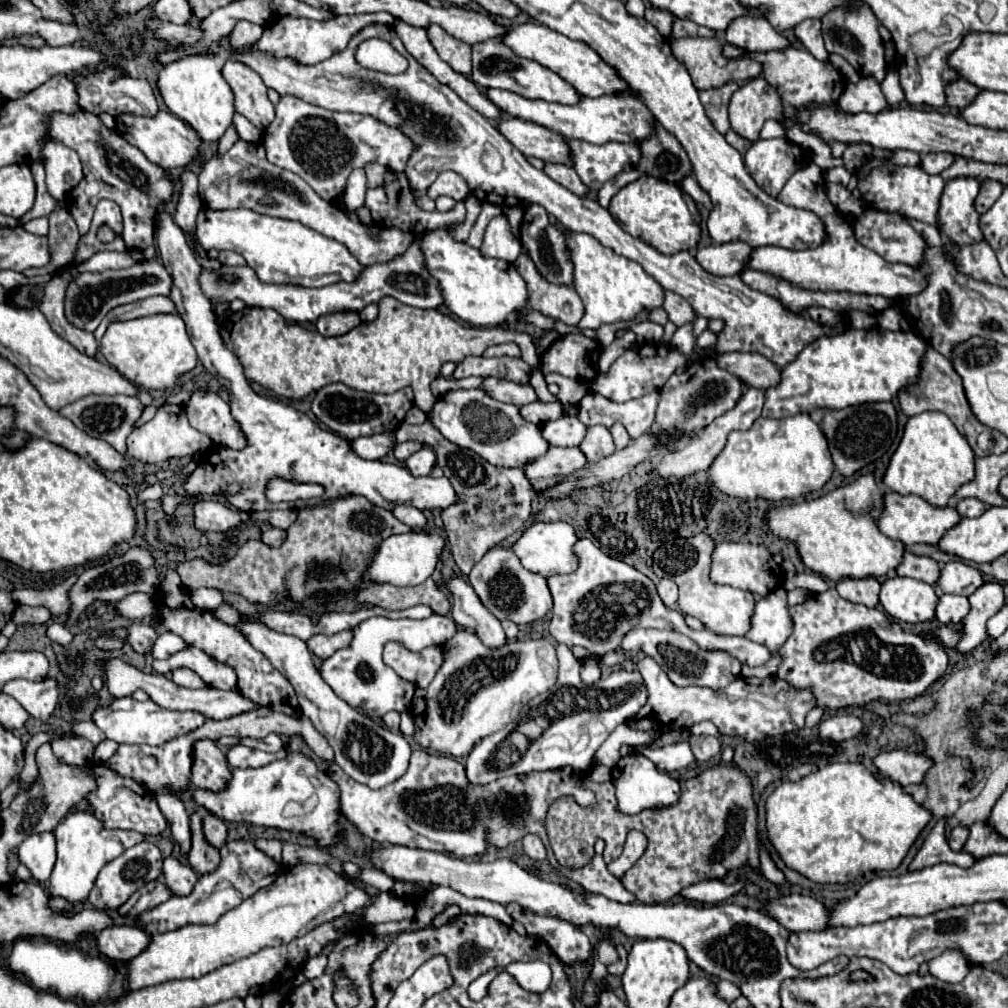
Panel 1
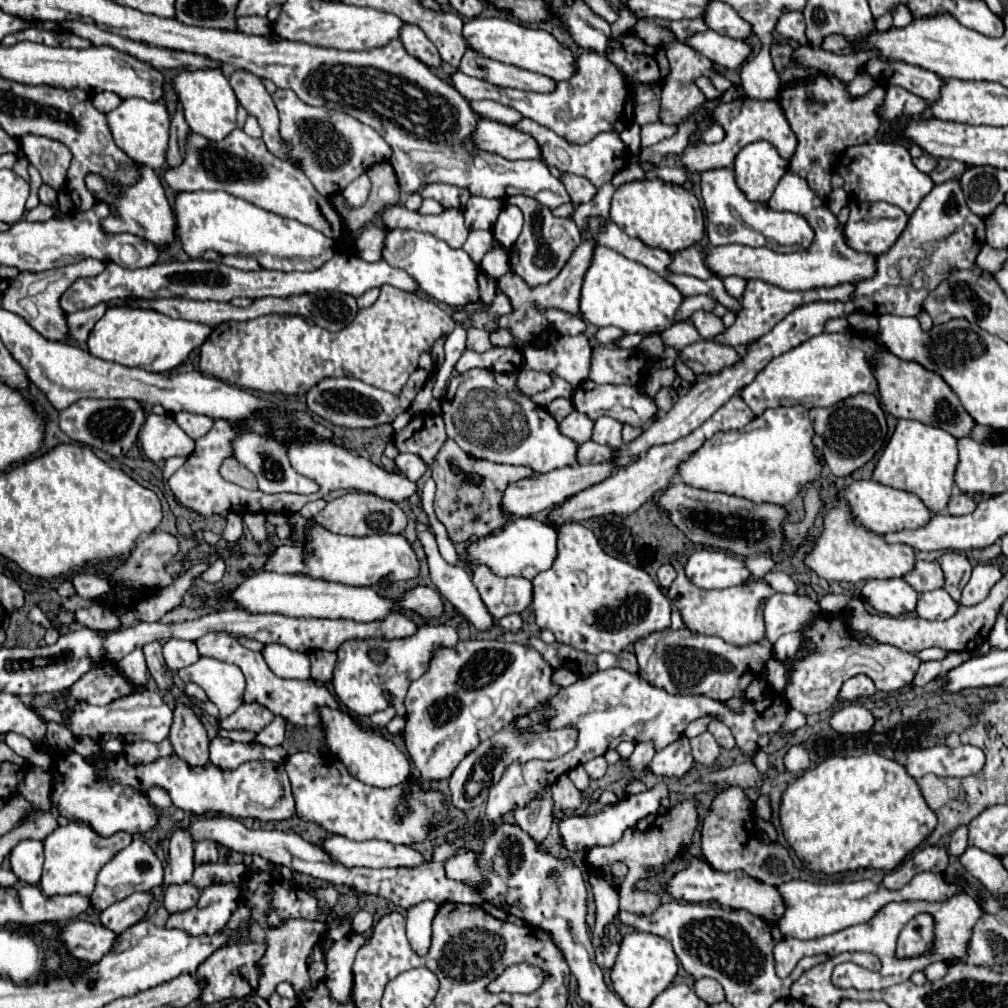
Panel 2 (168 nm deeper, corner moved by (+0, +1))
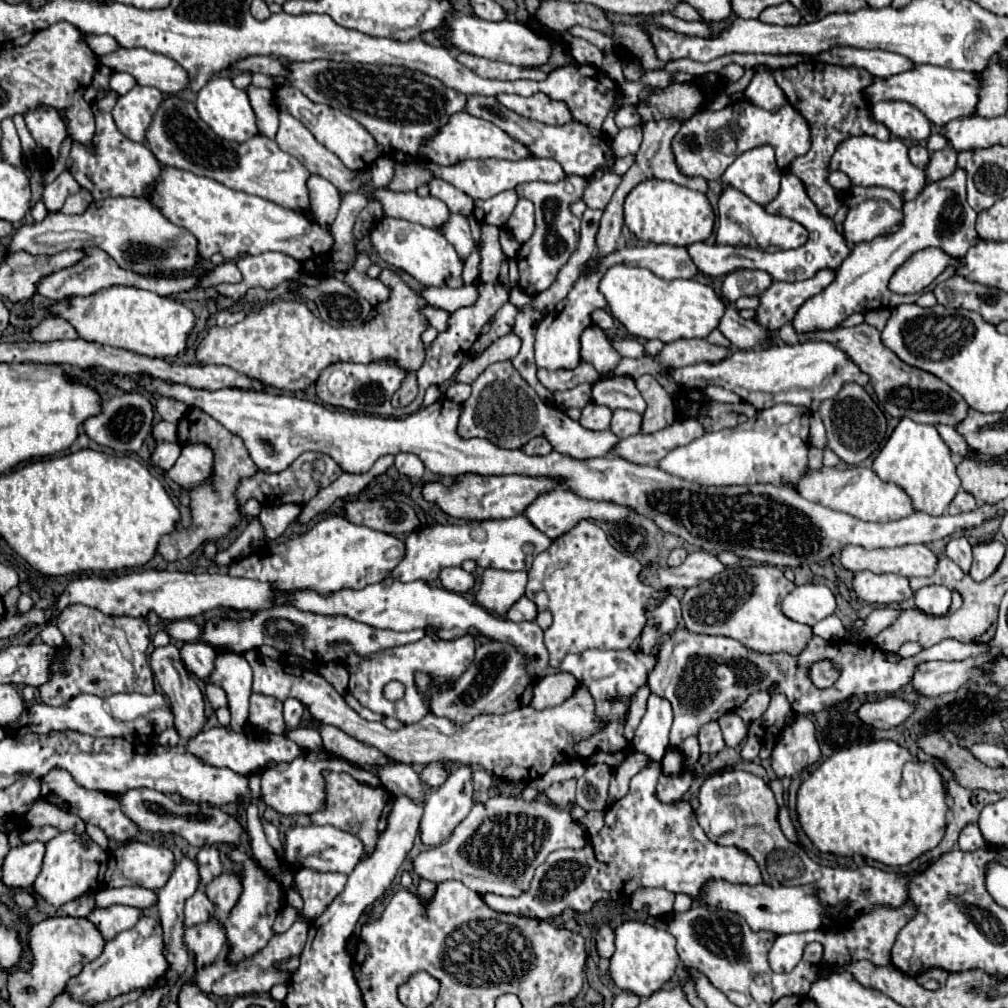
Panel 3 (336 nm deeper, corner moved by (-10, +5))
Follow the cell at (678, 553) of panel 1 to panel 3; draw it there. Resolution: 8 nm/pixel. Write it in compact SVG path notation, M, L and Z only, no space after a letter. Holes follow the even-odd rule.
M770 564L764 566L730 566L720 576L714 576L714 586L688 588L682 604L686 628L696 634L730 636L756 652L790 652L798 654L812 638L812 628L792 622L780 610L782 598L794 590L794 584L784 578L782 570Z

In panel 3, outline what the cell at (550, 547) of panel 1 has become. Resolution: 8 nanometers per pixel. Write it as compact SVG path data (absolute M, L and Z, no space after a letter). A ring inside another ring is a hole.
M514 516L506 520L482 520L470 524L434 524L420 528L406 536L406 556L392 570L392 576L400 582L426 580L436 582L438 574L446 566L460 566L464 560L474 560L480 568L496 568L496 570L530 570L534 556L546 552L552 544L548 536L544 536L538 528L532 528L532 522L526 516Z

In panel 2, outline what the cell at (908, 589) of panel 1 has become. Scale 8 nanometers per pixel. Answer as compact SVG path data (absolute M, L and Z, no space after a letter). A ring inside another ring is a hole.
M902 578L868 580L860 592L860 598L880 614L900 616L906 612L914 612L918 592L914 592Z

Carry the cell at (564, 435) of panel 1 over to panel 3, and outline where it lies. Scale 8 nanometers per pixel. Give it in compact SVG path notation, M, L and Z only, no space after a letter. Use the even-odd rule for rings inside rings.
M590 402L582 410L580 424L588 430L608 430L610 428L610 418L612 418L612 410L608 410L606 406L598 406L598 404Z

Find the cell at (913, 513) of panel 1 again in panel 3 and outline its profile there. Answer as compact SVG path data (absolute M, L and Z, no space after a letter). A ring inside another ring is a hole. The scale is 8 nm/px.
M826 466L820 470L808 468L804 478L798 484L798 492L802 498L810 502L816 502L826 508L846 512L850 516L856 516L860 520L870 520L870 522L892 522L892 520L910 516L914 512L910 496L900 486L880 480L874 470L864 466L850 466L846 470L836 470Z

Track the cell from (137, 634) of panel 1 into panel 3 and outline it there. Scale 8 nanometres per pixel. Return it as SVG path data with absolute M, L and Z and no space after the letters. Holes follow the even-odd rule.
M168 644L168 646L162 646L162 648L156 648L150 656L150 668L162 688L162 692L168 696L170 700L170 708L174 712L174 728L178 730L180 738L184 742L192 740L192 736L198 736L202 730L204 730L204 724L206 724L206 714L204 714L204 696L202 692L198 690L192 674L186 670L182 658L180 658L180 652L174 644Z

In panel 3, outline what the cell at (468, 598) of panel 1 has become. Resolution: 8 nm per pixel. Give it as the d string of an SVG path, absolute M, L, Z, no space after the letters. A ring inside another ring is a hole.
M460 566L444 568L440 572L440 582L446 590L458 592L458 594L466 594L474 588L474 576L470 572L466 572L464 568L460 568Z

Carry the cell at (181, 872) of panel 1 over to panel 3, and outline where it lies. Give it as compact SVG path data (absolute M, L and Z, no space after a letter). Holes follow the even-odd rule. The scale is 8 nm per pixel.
M198 888L188 900L186 900L186 908L184 908L184 924L194 926L194 924L202 924L208 922L214 914L216 906L210 902L210 898Z

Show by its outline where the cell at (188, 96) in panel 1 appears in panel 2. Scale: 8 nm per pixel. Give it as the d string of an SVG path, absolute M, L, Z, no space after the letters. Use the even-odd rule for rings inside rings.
M220 68L214 70L184 70L174 78L174 88L182 100L186 122L192 132L206 136L208 140L224 140L236 128L236 94L228 84L228 78Z

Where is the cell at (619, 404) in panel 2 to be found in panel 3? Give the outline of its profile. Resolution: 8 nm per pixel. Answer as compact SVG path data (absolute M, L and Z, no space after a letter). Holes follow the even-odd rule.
M606 376L592 386L592 402L610 410L626 408L642 414L646 402L640 396L636 382L630 376Z

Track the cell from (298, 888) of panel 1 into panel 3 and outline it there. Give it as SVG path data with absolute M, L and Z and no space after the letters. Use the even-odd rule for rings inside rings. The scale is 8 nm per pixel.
M142 916L134 928L120 932L116 938L108 940L102 956L86 964L78 976L68 980L64 992L68 992L72 1000L96 1006L120 994L138 988L148 988L156 980L166 976L166 972L168 972L168 960L164 956L164 934L160 922L152 916Z

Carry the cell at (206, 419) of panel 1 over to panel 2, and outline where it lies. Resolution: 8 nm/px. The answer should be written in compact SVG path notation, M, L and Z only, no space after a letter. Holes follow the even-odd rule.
M178 412L178 414L174 414L174 420L194 440L204 436L214 424L208 416L198 416L198 414L190 414L190 412Z

